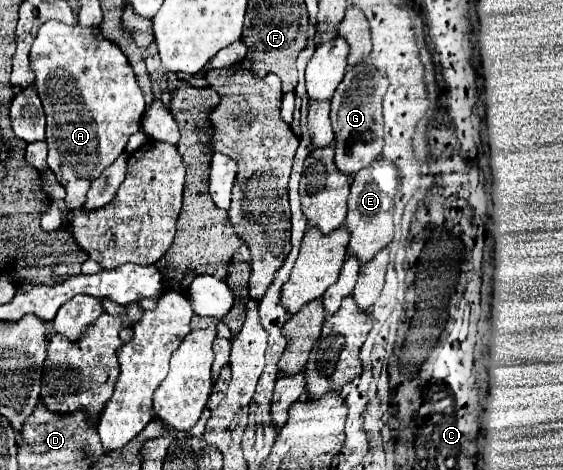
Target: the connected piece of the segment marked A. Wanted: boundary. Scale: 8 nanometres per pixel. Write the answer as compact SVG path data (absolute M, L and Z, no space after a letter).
M48 20L40 26L32 52L30 66L36 74L36 90L40 94L46 112L46 144L48 144L48 168L66 190L68 208L80 208L86 202L90 184L108 168L126 148L128 138L140 130L144 112L144 94L136 82L132 66L122 50L102 36L98 28L82 28L78 24L68 26L58 20Z

